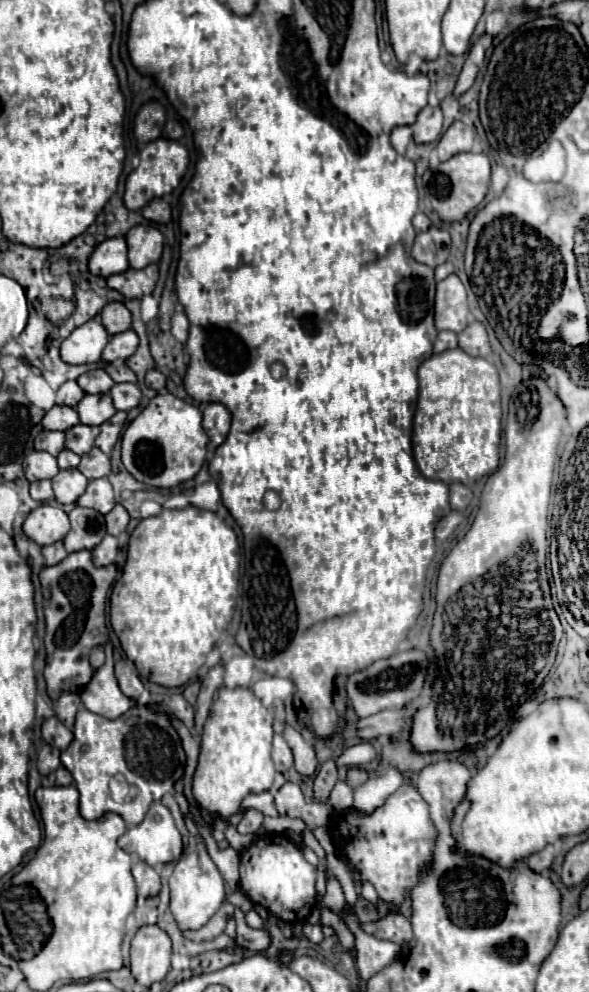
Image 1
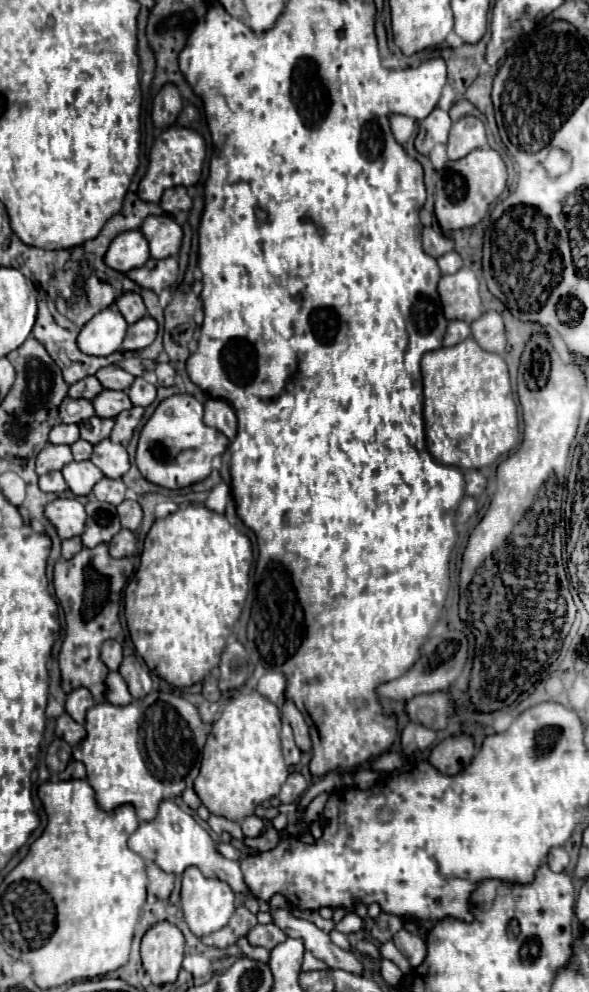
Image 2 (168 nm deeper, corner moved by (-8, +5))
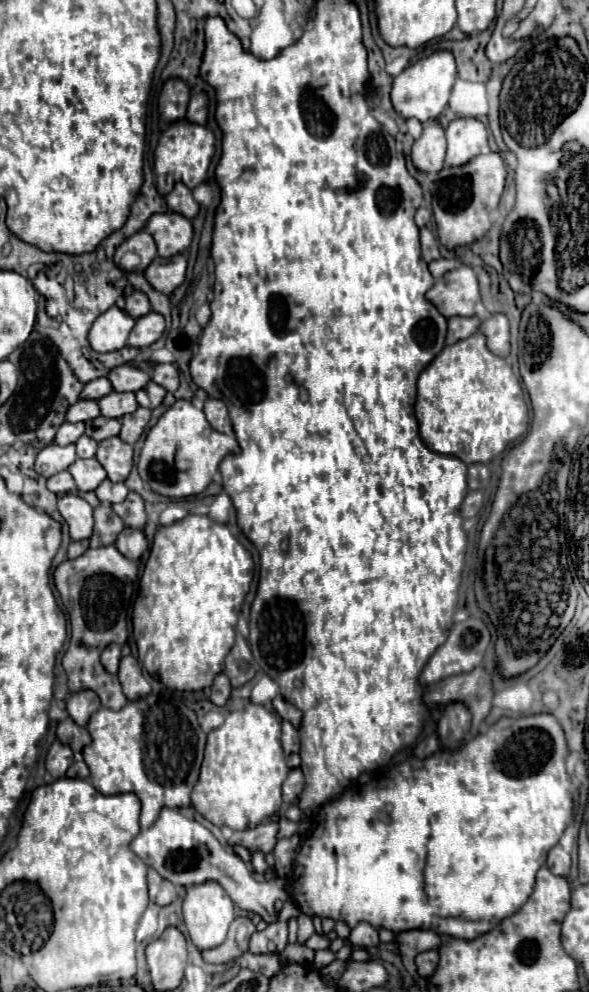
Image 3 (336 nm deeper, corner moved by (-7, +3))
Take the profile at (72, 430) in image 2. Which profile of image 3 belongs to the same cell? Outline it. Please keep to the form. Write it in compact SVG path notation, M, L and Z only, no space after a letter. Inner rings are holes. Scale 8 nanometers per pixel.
M63 422L57 436L55 436L55 444L59 446L67 446L67 444L73 444L77 442L81 436L85 434L85 424L83 422L77 422L77 424L71 424L71 422Z

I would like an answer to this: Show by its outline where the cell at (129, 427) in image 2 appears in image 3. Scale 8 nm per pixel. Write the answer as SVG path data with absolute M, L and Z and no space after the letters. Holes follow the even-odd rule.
M137 408L131 414L123 416L123 428L119 432L121 440L125 440L127 444L135 444L139 440L139 436L143 434L145 426L149 424L151 418L151 410L149 408Z

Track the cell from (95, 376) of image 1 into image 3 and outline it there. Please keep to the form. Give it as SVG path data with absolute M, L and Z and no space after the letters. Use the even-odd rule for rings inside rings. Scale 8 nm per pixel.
M117 366L113 372L109 372L107 378L111 380L115 392L137 392L151 380L149 372L135 366Z

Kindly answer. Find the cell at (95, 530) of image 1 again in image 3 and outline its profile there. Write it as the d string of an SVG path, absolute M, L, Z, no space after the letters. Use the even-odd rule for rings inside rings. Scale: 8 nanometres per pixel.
M99 504L95 508L95 530L91 536L91 548L113 544L123 528L125 528L123 520L111 510L111 506Z

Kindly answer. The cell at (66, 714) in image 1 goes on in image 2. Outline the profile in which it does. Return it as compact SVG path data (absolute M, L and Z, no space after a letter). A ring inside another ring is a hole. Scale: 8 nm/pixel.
M76 688L68 694L66 698L66 712L78 722L78 724L84 724L84 716L86 716L86 710L94 706L94 698L92 694L86 690L86 688Z

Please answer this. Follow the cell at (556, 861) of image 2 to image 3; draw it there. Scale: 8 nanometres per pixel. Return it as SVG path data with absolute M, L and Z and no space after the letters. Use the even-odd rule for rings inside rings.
M559 844L553 846L551 852L547 854L547 868L557 876L567 876L569 874L569 866L571 866L569 854Z

